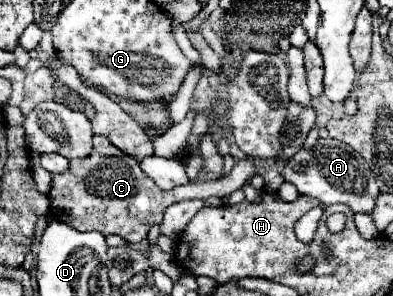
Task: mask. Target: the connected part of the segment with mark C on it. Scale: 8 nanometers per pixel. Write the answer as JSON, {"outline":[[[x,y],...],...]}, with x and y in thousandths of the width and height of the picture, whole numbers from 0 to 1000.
{"outline":[[[188,537],[178,571],[158,591],[132,591],[127,699],[132,733],[198,774],[198,780],[254,780],[260,794],[290,787],[326,821],[366,814],[382,767],[412,747],[412,720],[427,693],[468,672],[529,672],[575,666],[601,639],[616,639],[621,611],[646,591],[646,557],[636,537],[616,537],[595,557],[590,584],[519,618],[478,618],[453,639],[412,645],[361,571],[331,537]]]}

